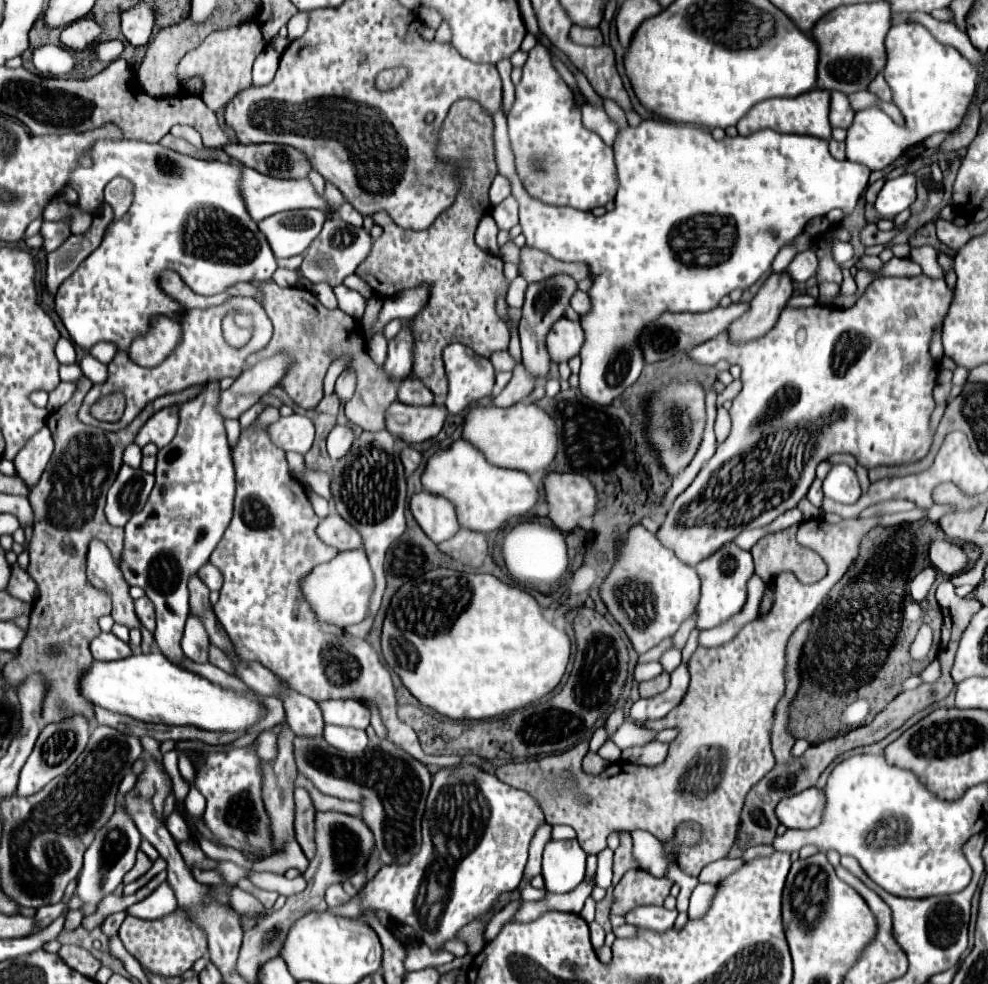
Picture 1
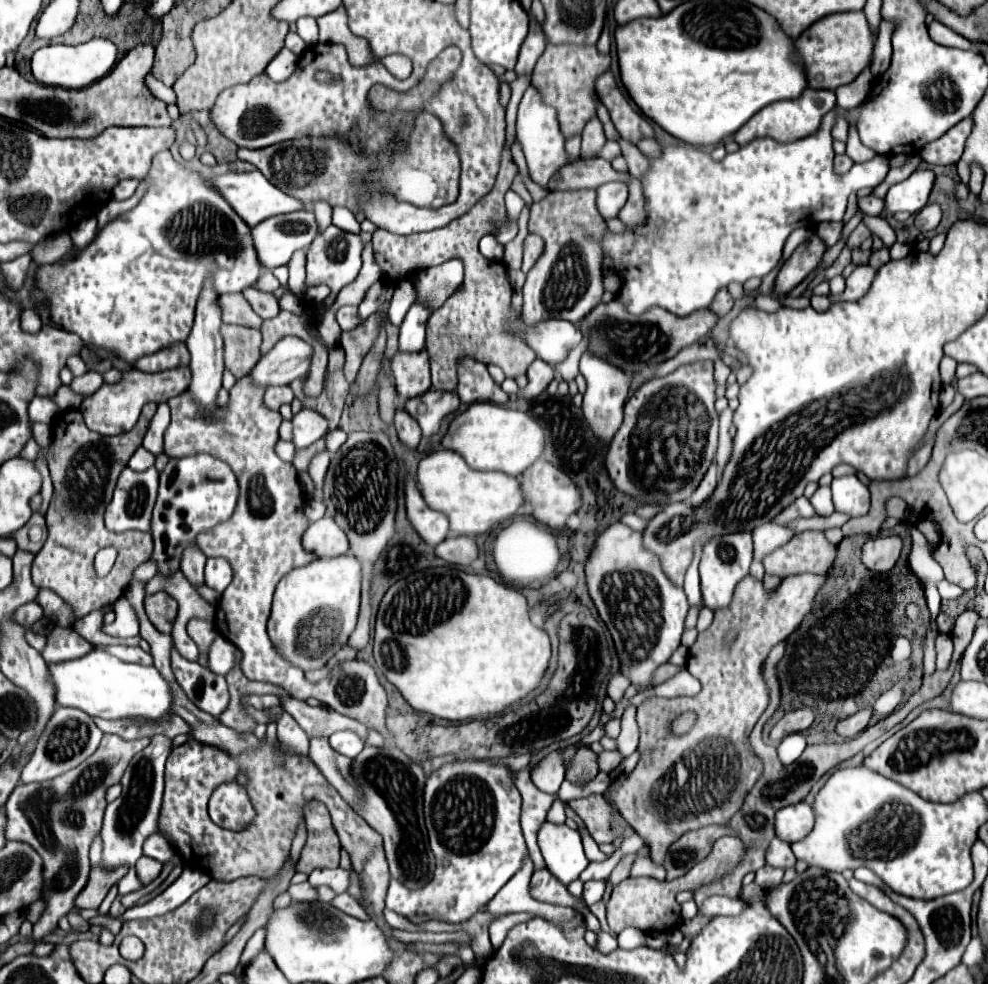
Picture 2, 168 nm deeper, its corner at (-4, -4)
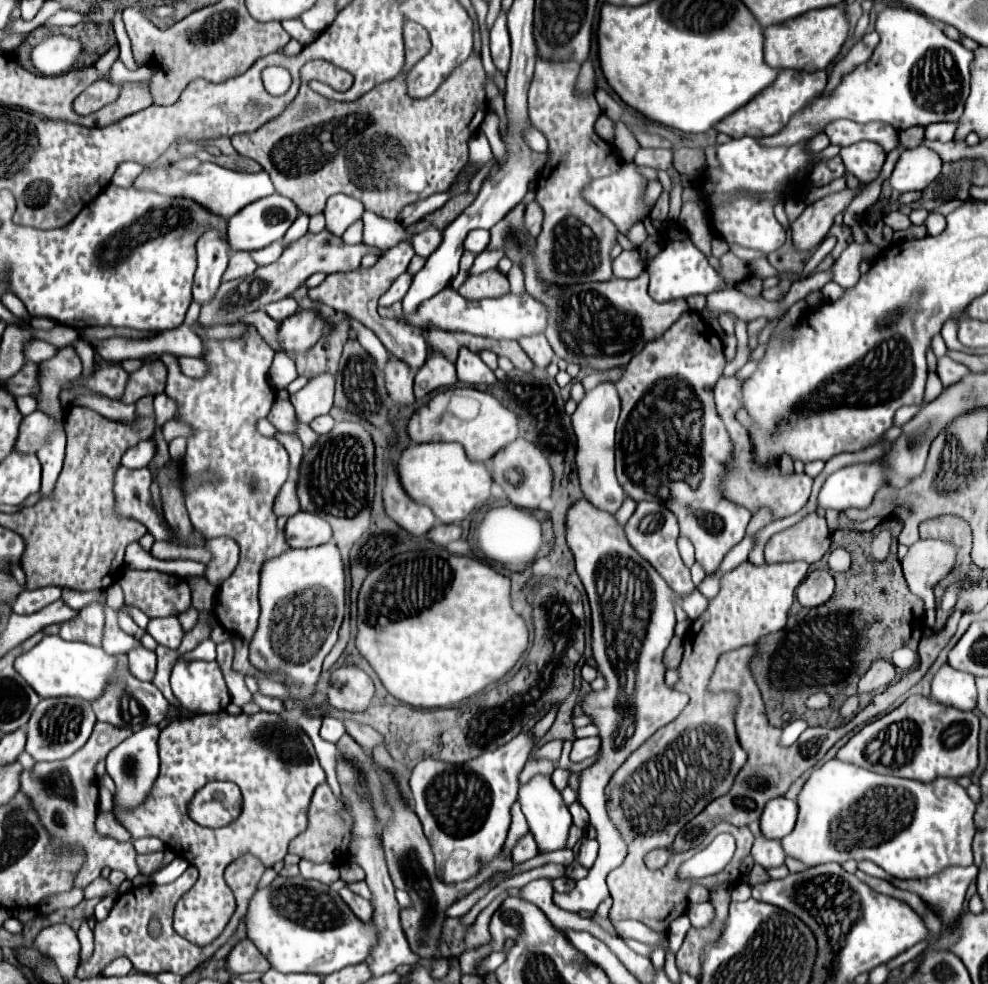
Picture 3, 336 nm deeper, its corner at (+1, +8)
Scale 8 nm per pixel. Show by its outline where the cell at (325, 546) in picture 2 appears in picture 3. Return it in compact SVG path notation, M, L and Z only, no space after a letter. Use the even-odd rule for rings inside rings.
M298 511L296 515L288 517L284 535L290 547L302 549L302 547L316 547L328 543L332 539L332 529L330 523L326 523L322 517Z

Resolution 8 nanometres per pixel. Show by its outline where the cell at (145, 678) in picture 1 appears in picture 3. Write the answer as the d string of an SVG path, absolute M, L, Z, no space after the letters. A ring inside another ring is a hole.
M46 635L30 651L16 657L14 669L42 699L82 697L94 701L96 697L102 695L106 681L114 675L114 657L110 657L104 649L88 643L64 641L60 635Z

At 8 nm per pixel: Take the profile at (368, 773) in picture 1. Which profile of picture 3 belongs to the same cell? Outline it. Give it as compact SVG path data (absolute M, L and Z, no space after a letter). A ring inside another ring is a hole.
M382 771L382 783L386 789L386 801L390 801L390 807L394 811L394 819L390 821L390 825L386 825L384 835L382 835L382 843L384 843L384 857L388 861L388 873L392 877L392 883L396 889L404 889L410 895L412 907L406 907L400 911L400 919L402 919L402 929L404 935L408 939L408 945L412 949L412 953L416 953L422 959L432 959L438 951L440 945L440 935L442 935L442 925L446 921L446 909L458 901L460 897L468 895L470 891L474 891L478 885L482 885L488 877L492 877L496 871L508 871L512 869L512 859L506 853L508 849L504 847L490 863L482 865L482 871L476 873L474 877L470 877L468 881L462 883L442 883L440 877L434 871L434 855L430 849L428 839L422 833L422 825L416 817L416 813L400 799L400 793L396 789L394 779Z

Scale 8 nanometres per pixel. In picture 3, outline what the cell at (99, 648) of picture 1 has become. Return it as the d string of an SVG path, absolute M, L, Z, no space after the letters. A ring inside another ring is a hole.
M146 647L132 649L128 653L130 659L130 671L134 677L140 681L152 681L154 679L154 669L156 669L156 653L148 651Z

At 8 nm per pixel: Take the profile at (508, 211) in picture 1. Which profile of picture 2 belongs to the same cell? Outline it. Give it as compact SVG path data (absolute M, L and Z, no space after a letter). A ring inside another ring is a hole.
M509 191L509 193L505 195L505 205L507 205L509 217L517 221L519 215L521 215L521 211L523 211L523 207L525 207L525 201L523 201L515 191Z

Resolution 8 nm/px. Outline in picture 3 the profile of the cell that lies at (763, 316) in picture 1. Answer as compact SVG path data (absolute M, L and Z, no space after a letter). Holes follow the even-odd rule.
M864 183L858 185L858 189L846 187L844 191L826 195L818 199L816 203L808 205L804 213L790 225L792 227L792 239L794 247L800 251L808 251L822 243L822 239L828 235L828 229L832 227L832 221L838 213L844 213L850 201L864 191Z

